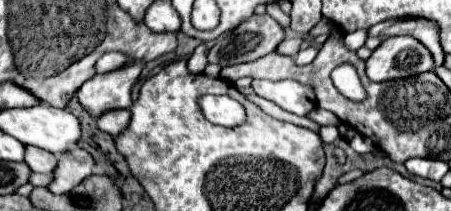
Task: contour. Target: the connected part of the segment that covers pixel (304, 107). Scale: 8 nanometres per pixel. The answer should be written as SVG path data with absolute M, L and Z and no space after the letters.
M253 79L251 83L253 91L259 97L265 97L273 103L277 103L281 109L295 113L295 115L307 115L317 107L317 99L311 85L301 85L293 79L283 81L267 81L267 79Z

